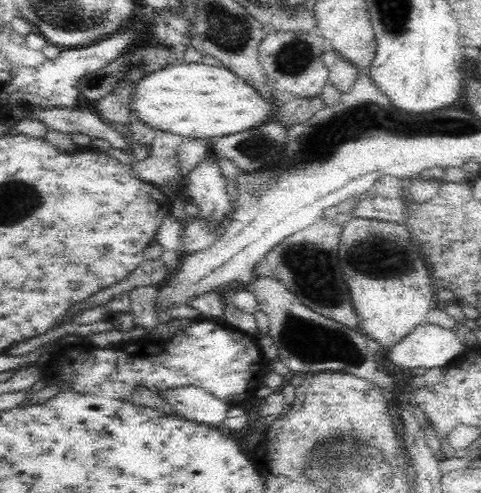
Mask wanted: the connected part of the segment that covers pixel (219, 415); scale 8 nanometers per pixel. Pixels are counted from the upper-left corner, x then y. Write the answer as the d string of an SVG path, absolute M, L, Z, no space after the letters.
M174 387L160 392L160 397L170 403L176 416L210 427L220 426L234 410L231 404L200 387Z

